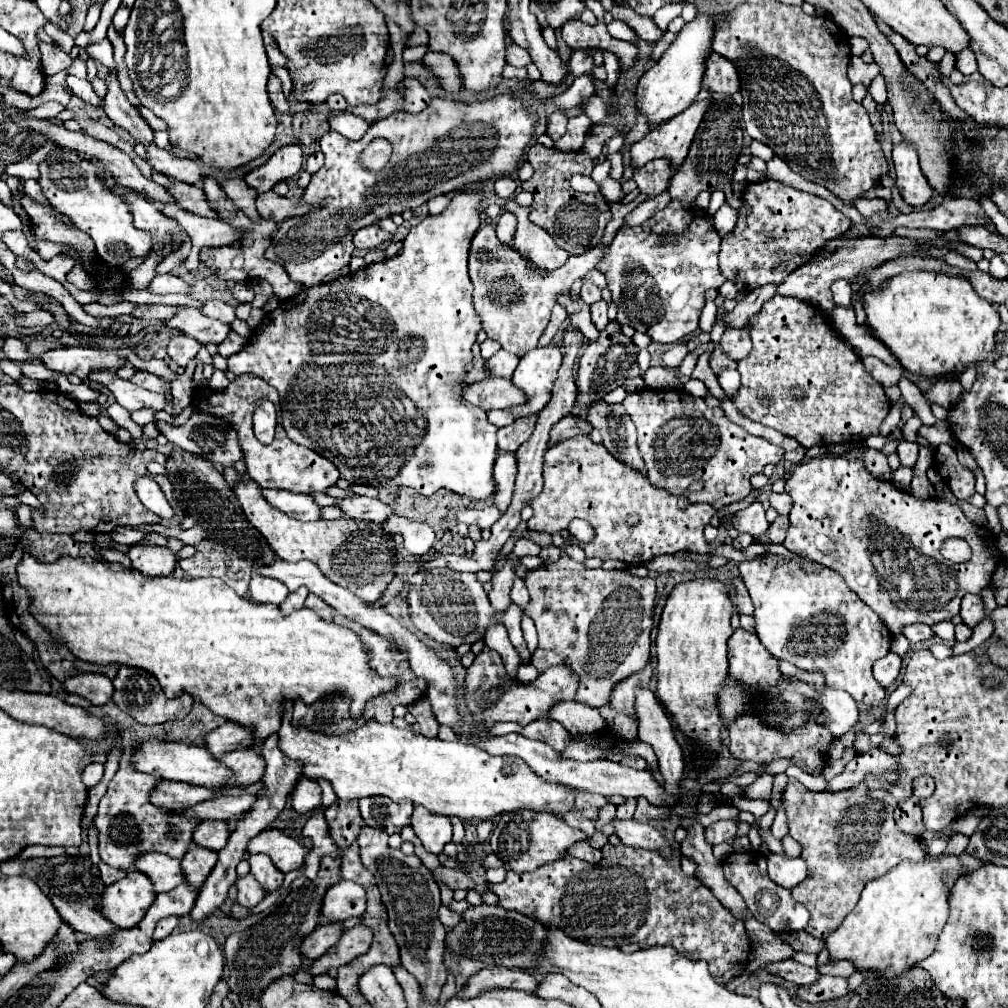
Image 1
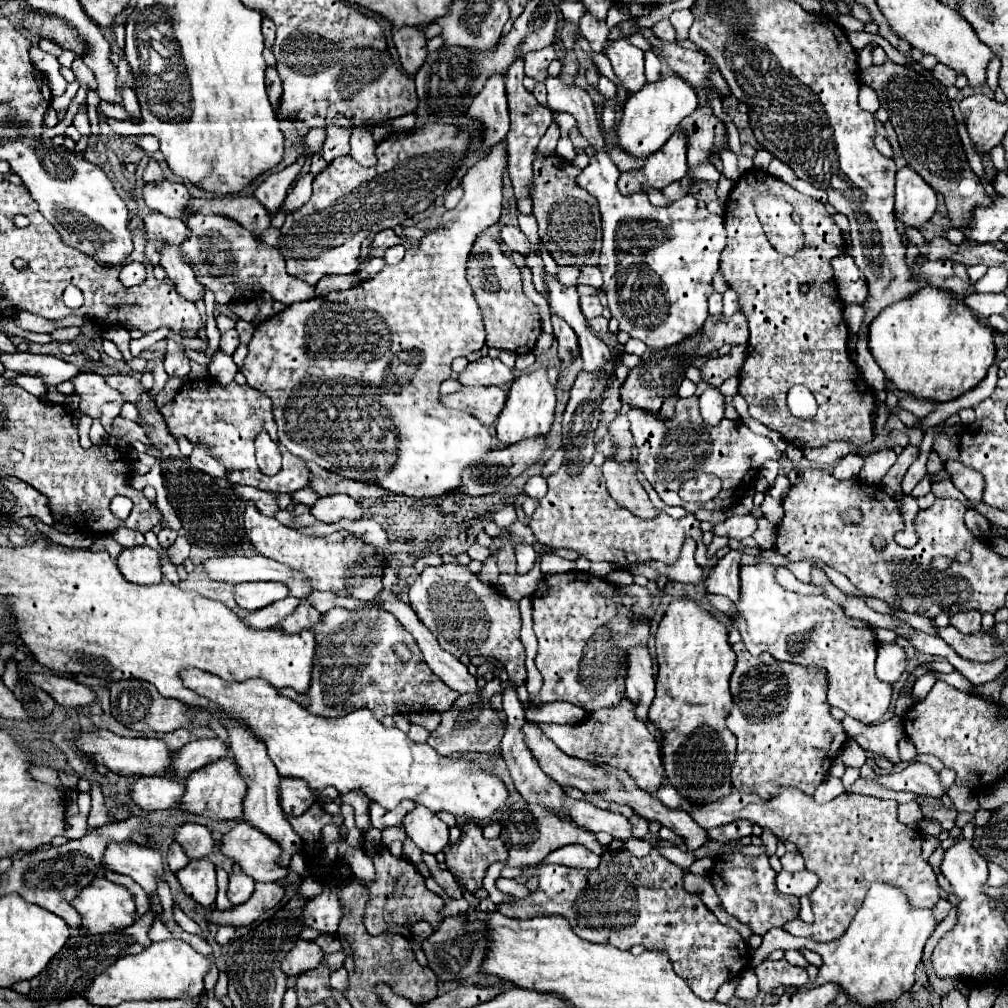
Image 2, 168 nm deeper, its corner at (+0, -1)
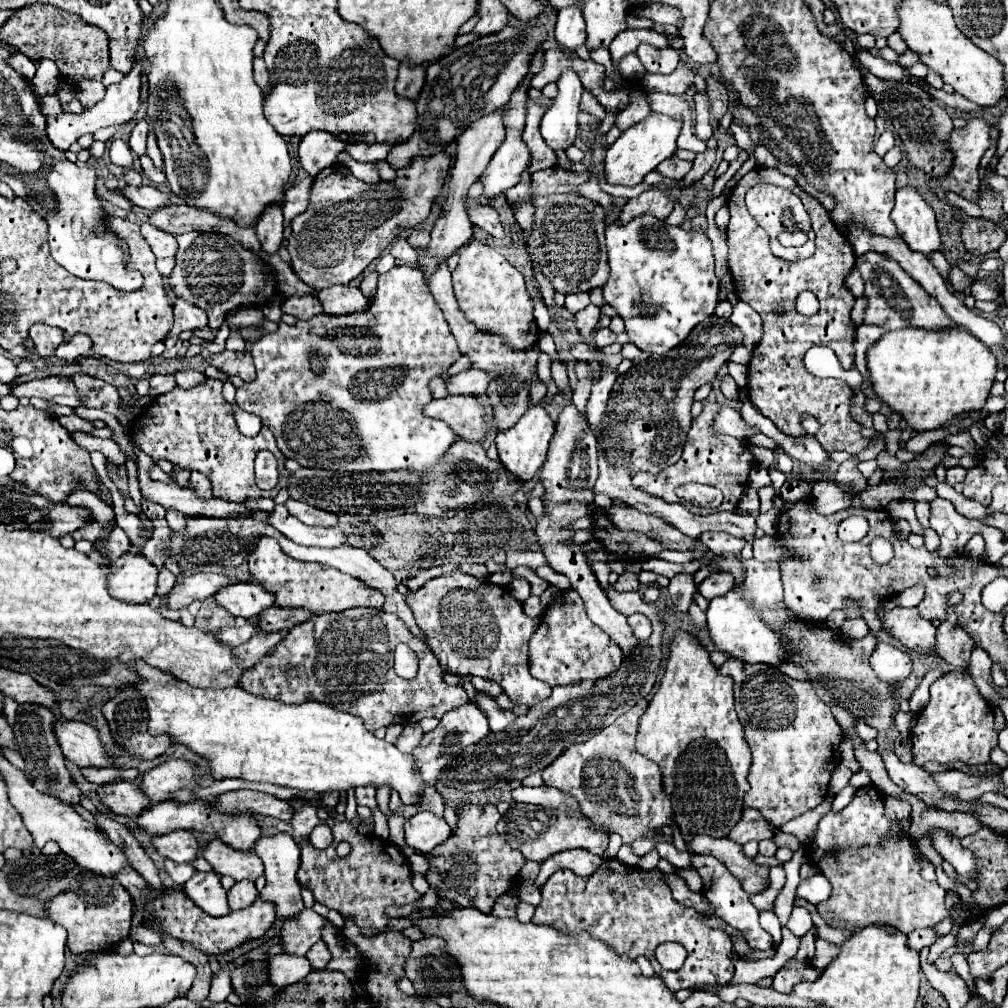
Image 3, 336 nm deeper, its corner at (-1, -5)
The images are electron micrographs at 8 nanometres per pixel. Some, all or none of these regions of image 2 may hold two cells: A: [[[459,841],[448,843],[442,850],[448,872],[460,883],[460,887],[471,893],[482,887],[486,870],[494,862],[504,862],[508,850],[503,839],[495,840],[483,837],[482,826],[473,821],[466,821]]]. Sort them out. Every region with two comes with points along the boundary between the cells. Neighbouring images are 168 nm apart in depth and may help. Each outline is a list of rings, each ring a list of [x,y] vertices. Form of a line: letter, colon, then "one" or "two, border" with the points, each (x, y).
A: one

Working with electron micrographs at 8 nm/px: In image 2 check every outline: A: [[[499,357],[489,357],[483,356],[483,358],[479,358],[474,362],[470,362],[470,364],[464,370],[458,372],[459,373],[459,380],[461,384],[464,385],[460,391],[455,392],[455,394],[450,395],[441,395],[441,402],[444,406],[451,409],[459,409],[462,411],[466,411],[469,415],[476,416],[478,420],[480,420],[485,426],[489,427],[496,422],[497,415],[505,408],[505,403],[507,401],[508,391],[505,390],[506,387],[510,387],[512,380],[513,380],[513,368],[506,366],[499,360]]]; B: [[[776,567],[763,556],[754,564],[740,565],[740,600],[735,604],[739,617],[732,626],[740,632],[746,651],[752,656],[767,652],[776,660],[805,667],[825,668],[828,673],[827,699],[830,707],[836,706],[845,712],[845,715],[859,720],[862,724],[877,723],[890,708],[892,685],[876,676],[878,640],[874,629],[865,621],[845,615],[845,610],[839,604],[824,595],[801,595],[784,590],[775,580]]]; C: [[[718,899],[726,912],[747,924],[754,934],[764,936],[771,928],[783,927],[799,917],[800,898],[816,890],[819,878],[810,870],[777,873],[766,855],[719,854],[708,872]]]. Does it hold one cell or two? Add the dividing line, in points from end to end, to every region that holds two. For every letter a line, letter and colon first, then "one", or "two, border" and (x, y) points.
A: two, border (464, 387), (471, 385), (502, 385), (505, 387)
B: one
C: two, border (777, 873), (774, 878), (775, 887), (783, 893), (798, 897)

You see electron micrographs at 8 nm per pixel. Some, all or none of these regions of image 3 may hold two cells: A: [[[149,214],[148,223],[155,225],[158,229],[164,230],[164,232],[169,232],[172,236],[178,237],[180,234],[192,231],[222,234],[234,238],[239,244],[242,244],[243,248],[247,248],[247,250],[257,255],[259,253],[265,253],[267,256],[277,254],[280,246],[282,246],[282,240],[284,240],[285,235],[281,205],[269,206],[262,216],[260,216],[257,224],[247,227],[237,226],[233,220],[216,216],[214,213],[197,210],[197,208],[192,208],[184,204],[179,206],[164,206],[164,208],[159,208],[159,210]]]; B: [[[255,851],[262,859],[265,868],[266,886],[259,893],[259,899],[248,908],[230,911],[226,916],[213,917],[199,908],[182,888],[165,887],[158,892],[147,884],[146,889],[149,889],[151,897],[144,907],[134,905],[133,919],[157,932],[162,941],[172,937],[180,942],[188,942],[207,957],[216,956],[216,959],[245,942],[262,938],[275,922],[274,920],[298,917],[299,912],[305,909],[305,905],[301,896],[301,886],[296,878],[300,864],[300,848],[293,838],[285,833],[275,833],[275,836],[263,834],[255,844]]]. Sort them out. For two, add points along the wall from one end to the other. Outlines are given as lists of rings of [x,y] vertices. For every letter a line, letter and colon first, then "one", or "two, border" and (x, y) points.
A: two, border (255, 225), (254, 230), (261, 252)
B: two, border (259, 899), (273, 905), (277, 919)

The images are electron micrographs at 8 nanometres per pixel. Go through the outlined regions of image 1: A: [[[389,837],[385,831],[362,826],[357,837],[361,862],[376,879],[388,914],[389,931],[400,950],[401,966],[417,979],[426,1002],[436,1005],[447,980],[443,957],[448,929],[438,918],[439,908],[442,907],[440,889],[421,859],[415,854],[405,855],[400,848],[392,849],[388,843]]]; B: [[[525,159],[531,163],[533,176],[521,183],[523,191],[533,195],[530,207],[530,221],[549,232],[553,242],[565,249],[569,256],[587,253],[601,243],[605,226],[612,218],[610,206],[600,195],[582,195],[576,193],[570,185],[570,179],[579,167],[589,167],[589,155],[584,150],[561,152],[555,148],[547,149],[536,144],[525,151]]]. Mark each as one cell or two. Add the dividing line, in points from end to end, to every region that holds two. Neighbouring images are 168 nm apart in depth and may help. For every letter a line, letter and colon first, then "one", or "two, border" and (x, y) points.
A: one
B: one

